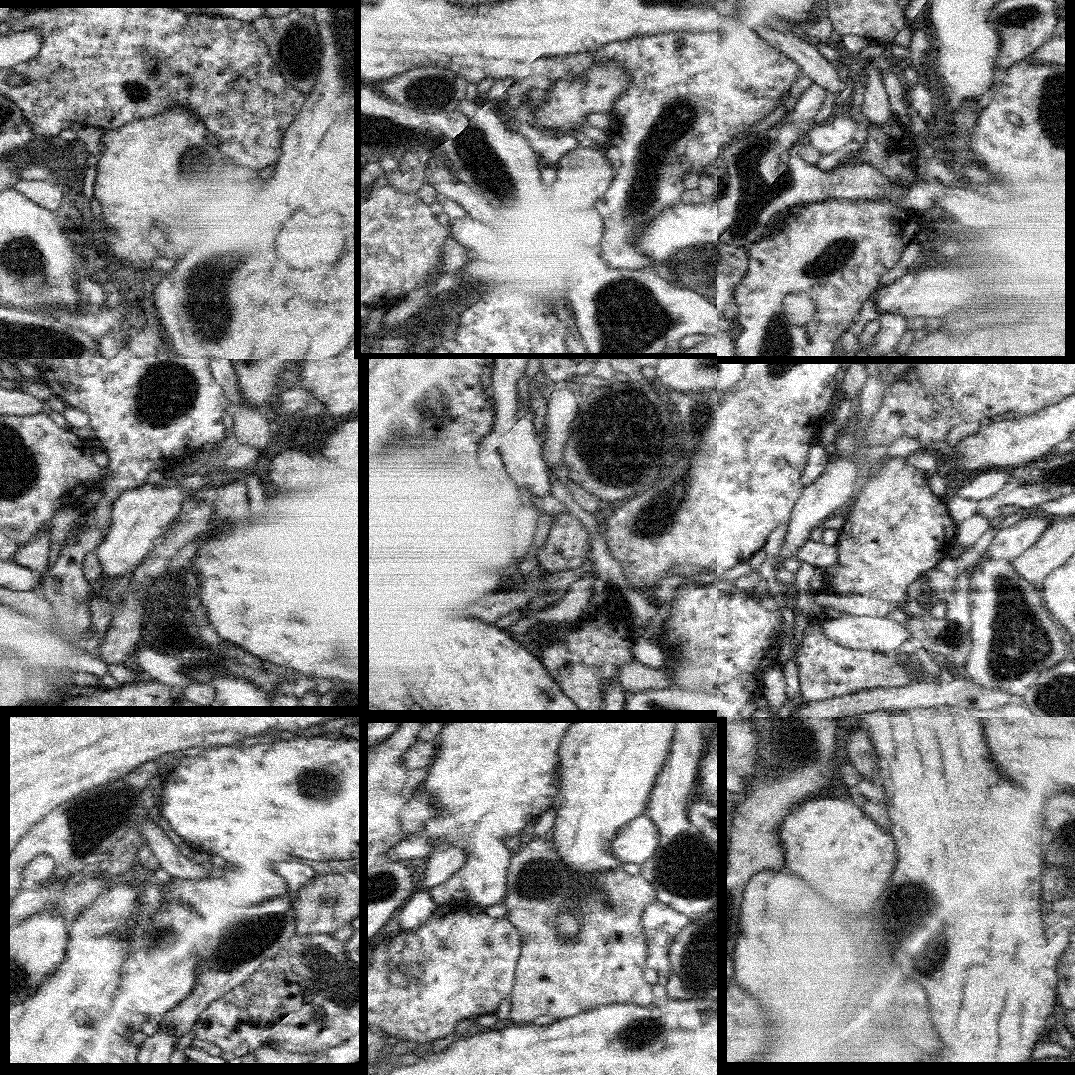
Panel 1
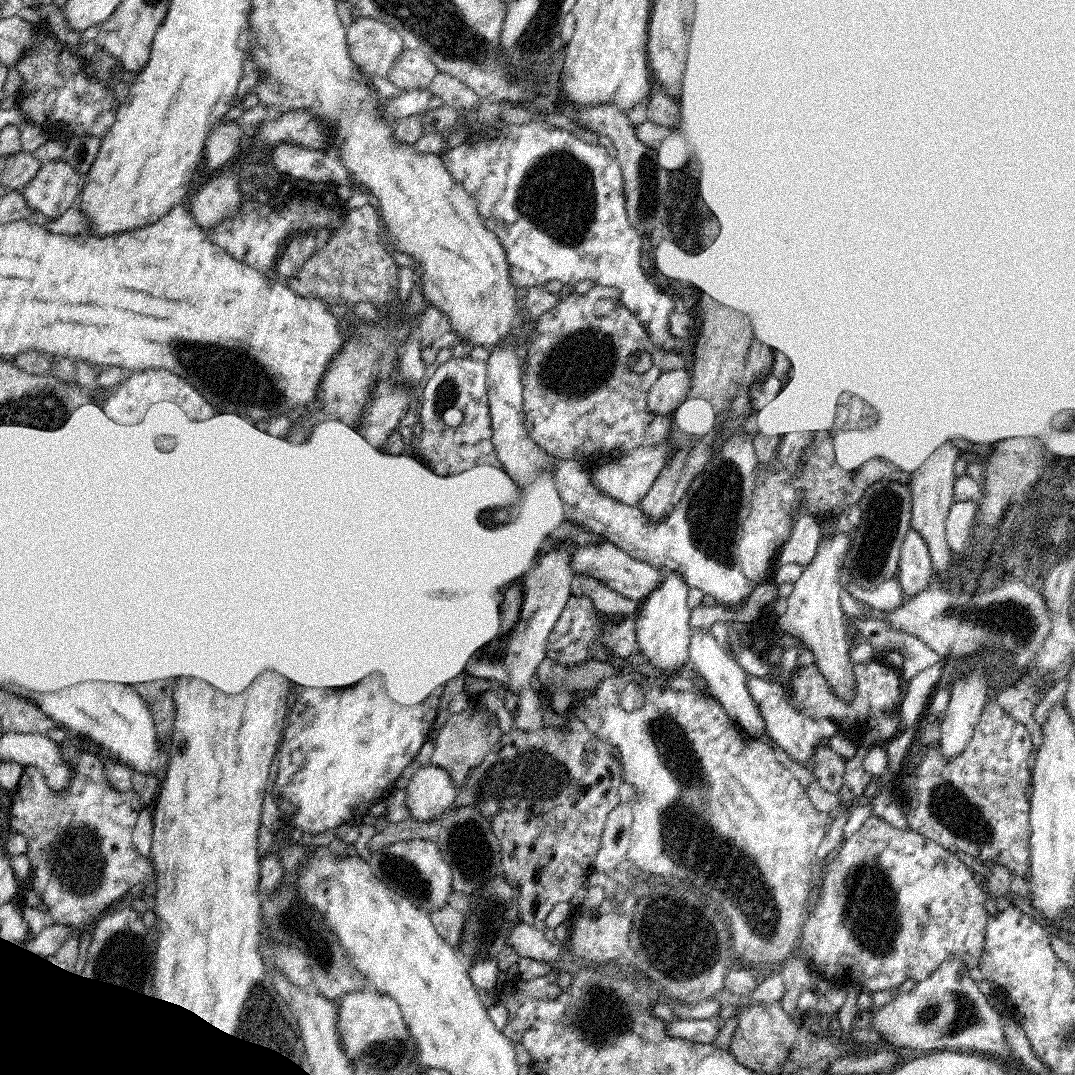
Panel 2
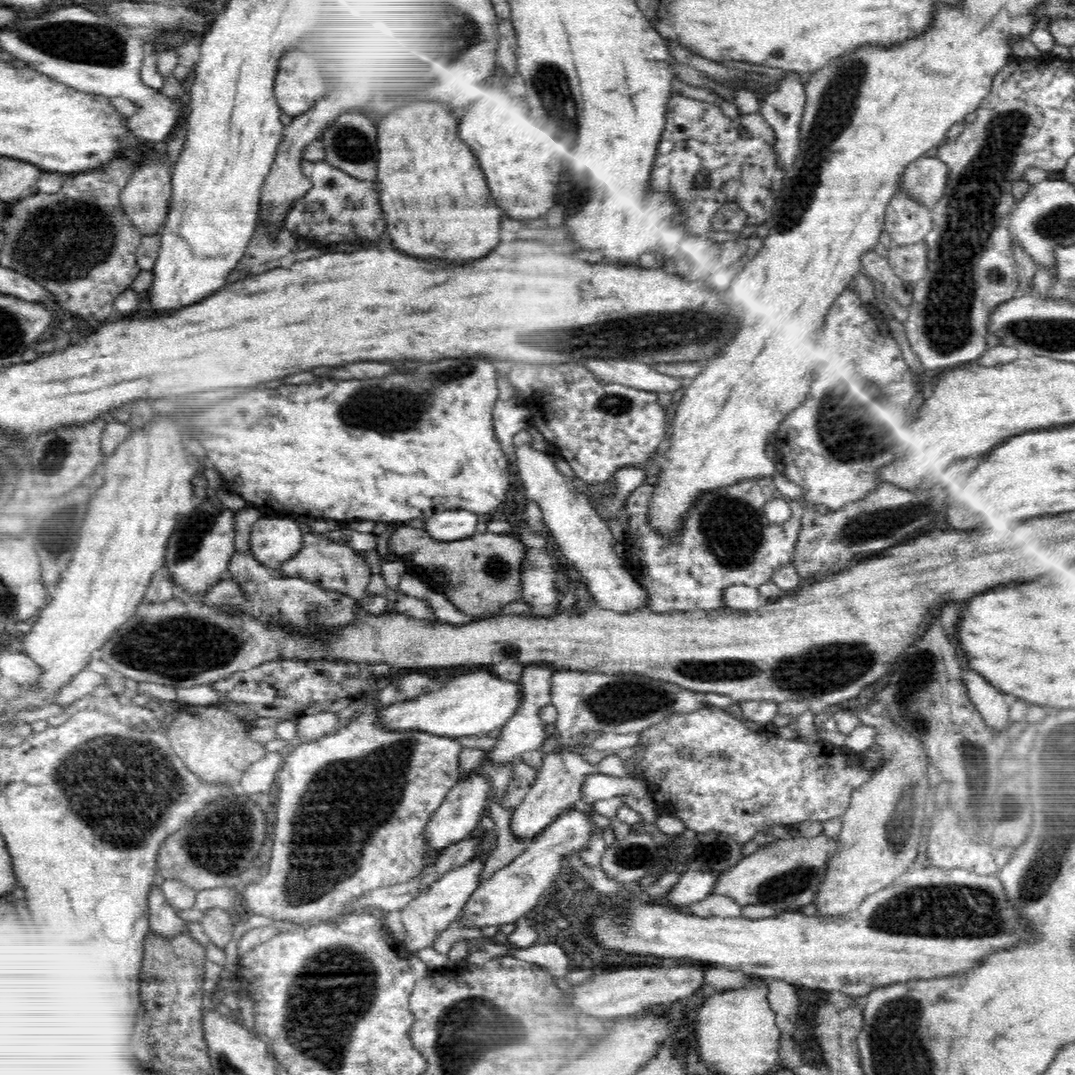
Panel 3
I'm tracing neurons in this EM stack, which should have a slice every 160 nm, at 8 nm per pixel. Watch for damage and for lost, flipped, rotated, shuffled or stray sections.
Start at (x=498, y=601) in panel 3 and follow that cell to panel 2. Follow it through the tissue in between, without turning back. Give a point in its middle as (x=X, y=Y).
(x=511, y=607)

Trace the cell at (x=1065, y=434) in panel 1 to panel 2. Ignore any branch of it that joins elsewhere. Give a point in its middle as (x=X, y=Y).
(x=815, y=614)

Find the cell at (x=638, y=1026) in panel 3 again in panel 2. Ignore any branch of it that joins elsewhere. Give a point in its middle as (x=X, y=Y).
(x=1059, y=806)

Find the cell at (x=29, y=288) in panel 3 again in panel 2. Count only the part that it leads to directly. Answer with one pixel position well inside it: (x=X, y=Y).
(x=46, y=943)

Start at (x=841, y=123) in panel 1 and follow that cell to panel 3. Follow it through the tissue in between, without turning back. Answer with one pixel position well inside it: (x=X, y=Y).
(x=446, y=527)

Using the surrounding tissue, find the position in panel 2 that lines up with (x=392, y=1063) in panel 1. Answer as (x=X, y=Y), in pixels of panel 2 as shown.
(x=145, y=910)

